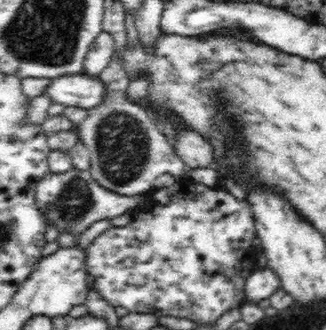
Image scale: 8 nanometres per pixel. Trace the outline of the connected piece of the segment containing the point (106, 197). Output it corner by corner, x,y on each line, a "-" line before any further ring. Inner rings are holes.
72,166
64,172
49,172
43,180
39,181
36,187
35,197
37,208
44,214
51,227
56,227
59,233
62,230
68,230
74,237
78,238
81,233
85,232
93,223
100,220
112,220
120,215
133,213
143,204
148,201
148,194
141,194
135,196
121,196
117,193
112,193
103,186
98,185
94,181
94,177
90,174
90,170
79,170

